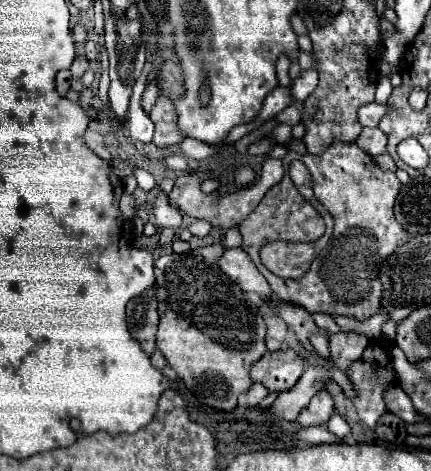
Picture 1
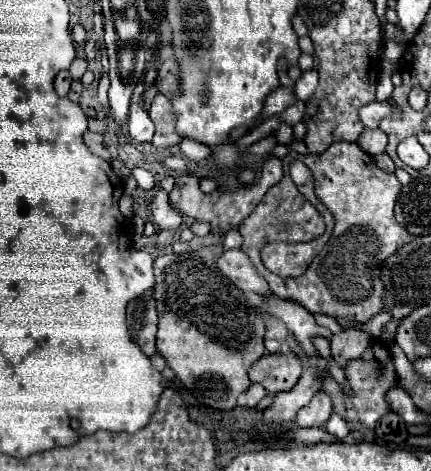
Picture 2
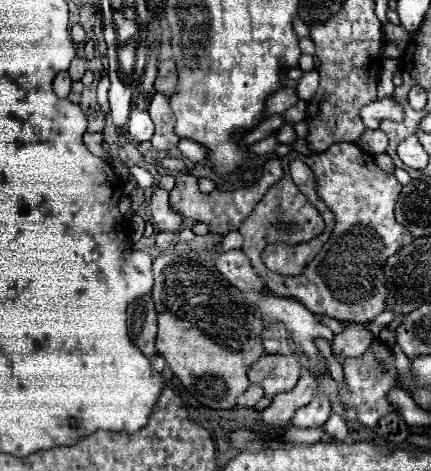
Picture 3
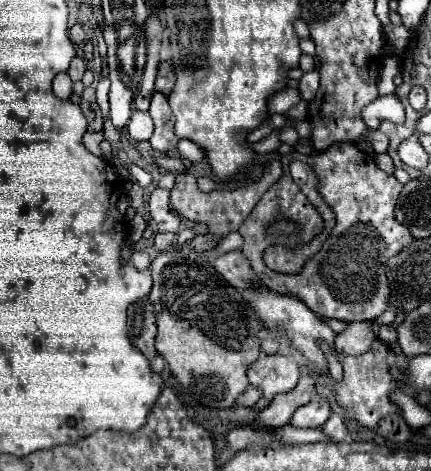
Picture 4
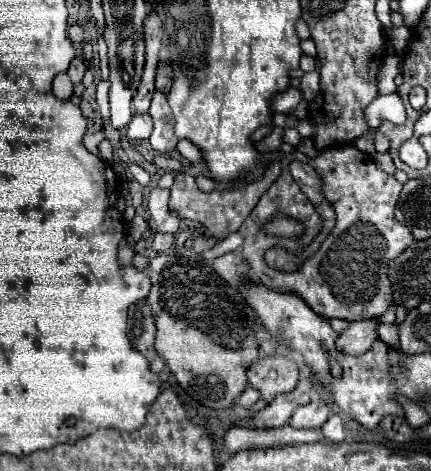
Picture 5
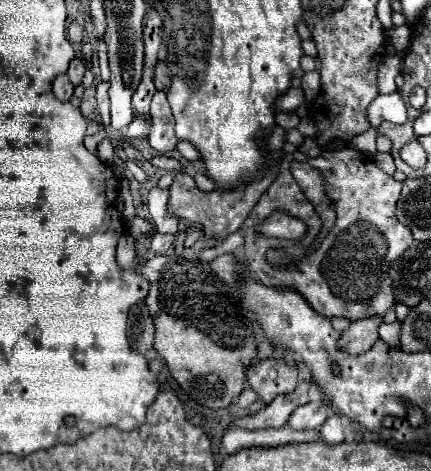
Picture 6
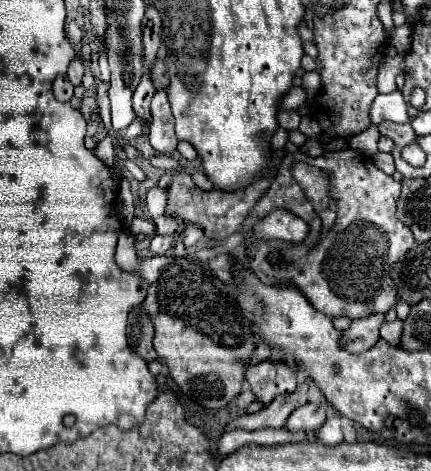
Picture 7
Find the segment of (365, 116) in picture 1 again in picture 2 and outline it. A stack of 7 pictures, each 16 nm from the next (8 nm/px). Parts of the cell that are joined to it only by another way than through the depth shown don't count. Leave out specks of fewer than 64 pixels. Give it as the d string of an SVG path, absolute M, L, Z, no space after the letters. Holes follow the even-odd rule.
M370 102L368 106L360 108L358 116L360 116L360 122L368 128L378 128L380 120L386 118L388 114L392 112L392 104L388 102Z

